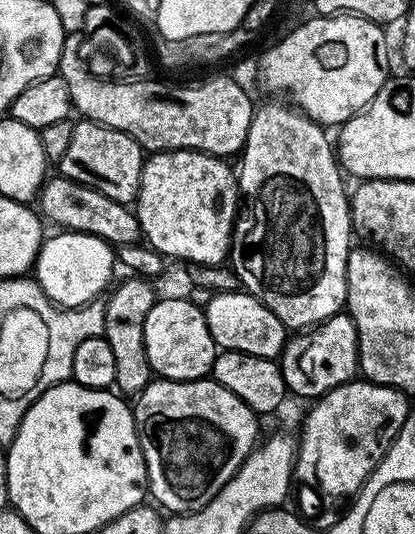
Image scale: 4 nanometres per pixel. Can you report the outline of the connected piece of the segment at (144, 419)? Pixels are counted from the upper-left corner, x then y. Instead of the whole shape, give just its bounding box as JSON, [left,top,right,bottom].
[135,379,258,515]

